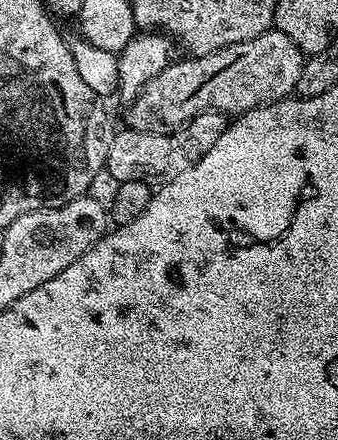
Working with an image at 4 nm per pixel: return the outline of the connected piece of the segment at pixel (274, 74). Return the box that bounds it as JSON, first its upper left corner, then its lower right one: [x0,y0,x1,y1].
[124,28,307,133]

